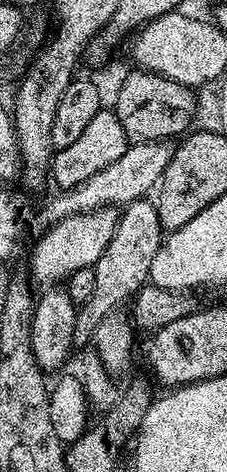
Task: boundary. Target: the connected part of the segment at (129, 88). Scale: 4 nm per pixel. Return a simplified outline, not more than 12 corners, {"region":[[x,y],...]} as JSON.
{"region":[[147,70],[113,103],[132,143],[186,135],[196,91]]}

